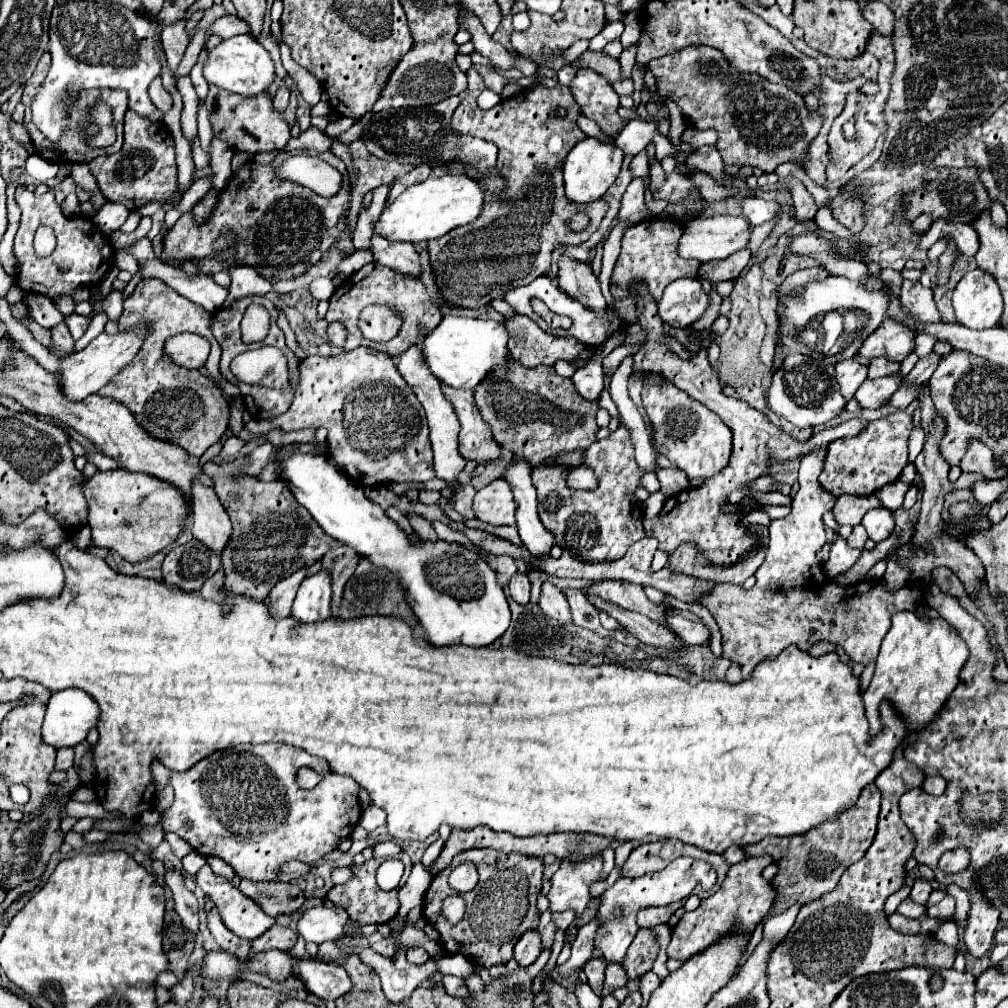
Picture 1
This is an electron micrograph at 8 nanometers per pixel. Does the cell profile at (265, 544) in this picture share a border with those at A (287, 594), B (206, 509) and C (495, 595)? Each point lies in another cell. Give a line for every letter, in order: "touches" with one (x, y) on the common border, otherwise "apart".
A: touches (284, 578)
B: touches (228, 517)
C: touches (308, 511)

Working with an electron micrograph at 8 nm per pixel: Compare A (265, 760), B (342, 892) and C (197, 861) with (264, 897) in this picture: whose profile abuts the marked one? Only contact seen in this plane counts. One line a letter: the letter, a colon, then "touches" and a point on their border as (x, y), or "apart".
A: touches (255, 882)
B: apart
C: apart

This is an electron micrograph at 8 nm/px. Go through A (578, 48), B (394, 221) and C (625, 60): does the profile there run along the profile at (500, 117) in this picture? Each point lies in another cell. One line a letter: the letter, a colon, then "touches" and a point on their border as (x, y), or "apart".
A: apart
B: touches (464, 224)
C: apart

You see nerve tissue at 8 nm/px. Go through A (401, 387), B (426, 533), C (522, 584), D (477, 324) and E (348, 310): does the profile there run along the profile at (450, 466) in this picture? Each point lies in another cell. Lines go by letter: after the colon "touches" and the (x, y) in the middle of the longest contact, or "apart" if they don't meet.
A: touches (423, 410)
B: apart
C: apart
D: touches (427, 365)
E: touches (406, 348)

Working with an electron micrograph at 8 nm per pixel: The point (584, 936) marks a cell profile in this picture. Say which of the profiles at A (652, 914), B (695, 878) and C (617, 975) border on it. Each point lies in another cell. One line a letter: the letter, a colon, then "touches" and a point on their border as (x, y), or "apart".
A: apart
B: touches (595, 933)
C: apart

